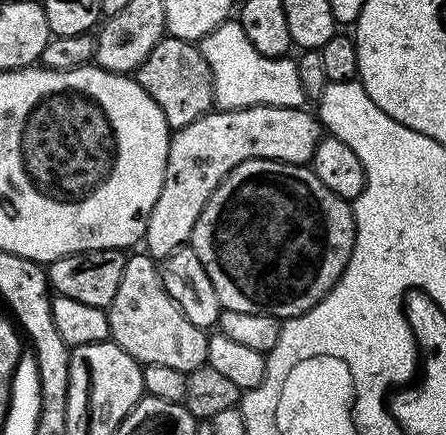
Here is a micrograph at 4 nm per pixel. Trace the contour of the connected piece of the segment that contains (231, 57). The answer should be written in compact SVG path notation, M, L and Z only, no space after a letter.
M227 18L201 40L200 47L214 79L214 102L219 109L251 108L257 104L301 108L307 103L297 63L286 56L262 56L248 42L248 34L244 34L237 19Z

